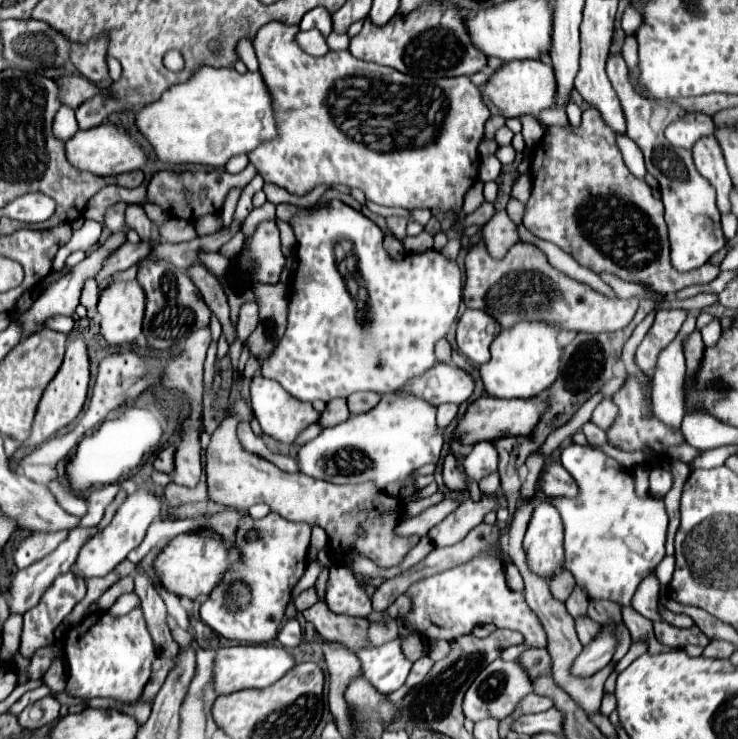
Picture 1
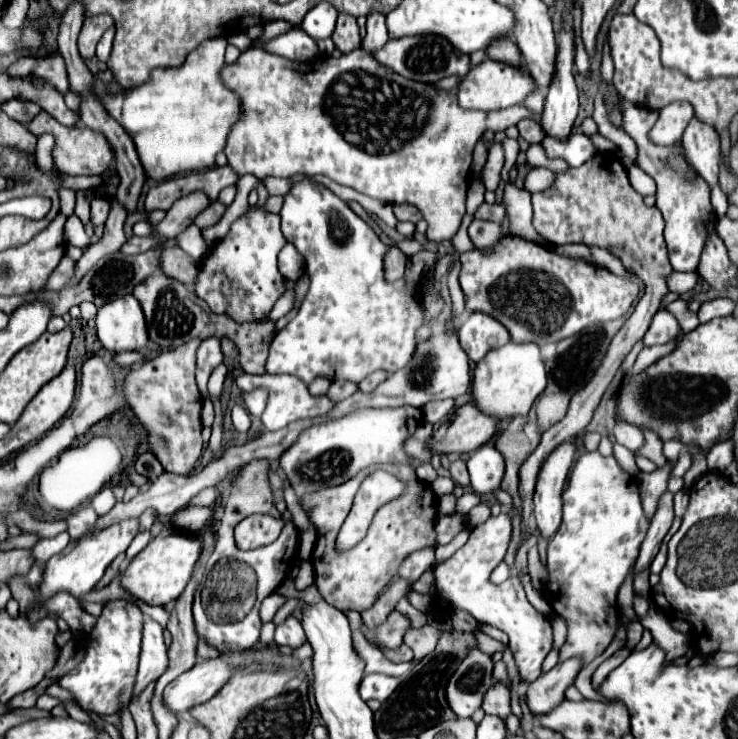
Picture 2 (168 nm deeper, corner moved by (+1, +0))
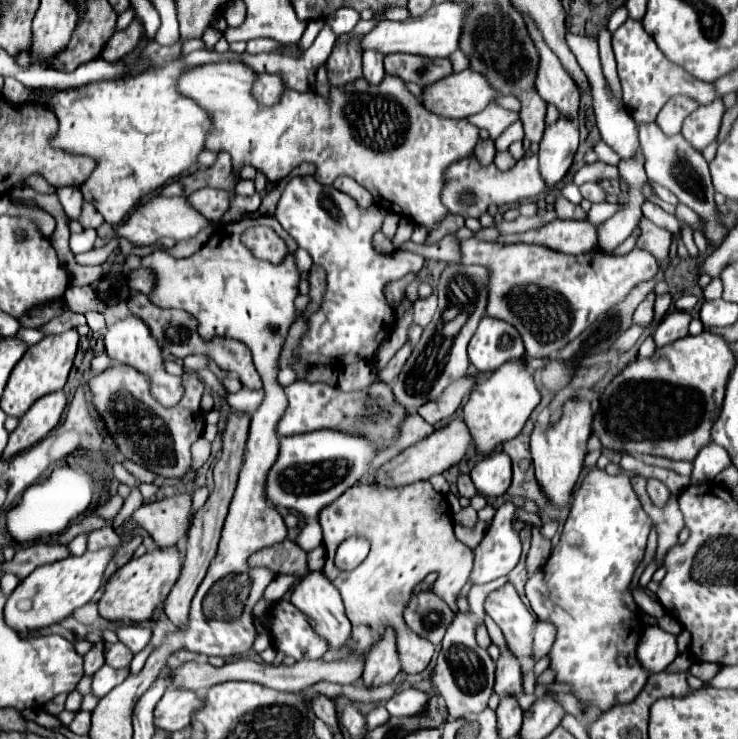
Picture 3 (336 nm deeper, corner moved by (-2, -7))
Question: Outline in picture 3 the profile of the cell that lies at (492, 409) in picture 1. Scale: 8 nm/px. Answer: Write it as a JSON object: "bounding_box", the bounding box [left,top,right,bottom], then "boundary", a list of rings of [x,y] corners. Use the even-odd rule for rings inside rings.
{"bounding_box":[374,420,472,488],"boundary":[[[452,420],[446,426],[434,430],[432,436],[402,450],[398,456],[382,464],[374,474],[374,484],[382,484],[386,488],[398,488],[398,486],[406,486],[418,480],[428,480],[430,476],[442,474],[450,466],[458,464],[470,446],[472,446],[472,440],[470,440],[470,434],[466,432],[466,424],[462,420]]]}

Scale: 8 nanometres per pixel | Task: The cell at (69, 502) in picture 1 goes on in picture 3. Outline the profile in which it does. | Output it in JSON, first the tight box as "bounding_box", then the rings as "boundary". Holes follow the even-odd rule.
{"bounding_box":[114,482,142,528],"boundary":[[[136,482],[136,486],[132,488],[132,494],[126,498],[122,510],[118,512],[118,516],[116,516],[116,520],[114,520],[114,528],[122,526],[124,520],[126,520],[126,518],[128,518],[140,504],[142,504],[142,494],[140,494],[140,490],[138,490],[138,482]]]}

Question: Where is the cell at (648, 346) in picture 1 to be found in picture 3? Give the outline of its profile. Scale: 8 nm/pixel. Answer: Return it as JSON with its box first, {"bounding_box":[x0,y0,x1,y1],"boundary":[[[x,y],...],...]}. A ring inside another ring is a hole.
{"bounding_box":[654,312,692,346],"boundary":[[[670,312],[664,316],[664,320],[658,324],[658,328],[654,330],[654,342],[656,346],[666,346],[678,338],[684,338],[688,334],[688,324],[690,324],[692,316],[688,312]]]}

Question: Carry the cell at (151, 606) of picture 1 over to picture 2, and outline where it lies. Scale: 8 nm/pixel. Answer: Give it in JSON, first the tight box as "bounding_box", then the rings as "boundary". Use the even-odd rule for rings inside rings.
{"bounding_box":[135,617,167,693],"boundary":[[[147,617],[143,621],[143,647],[135,693],[139,693],[143,685],[157,681],[165,673],[165,669],[167,669],[167,645],[163,643],[163,627],[151,617]]]}

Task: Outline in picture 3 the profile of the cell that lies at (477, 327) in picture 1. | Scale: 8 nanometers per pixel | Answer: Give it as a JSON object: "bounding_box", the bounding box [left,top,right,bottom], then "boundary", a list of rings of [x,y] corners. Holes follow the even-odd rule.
{"bounding_box":[468,316,524,370],"boundary":[[[484,316],[468,346],[470,362],[480,370],[496,370],[510,358],[524,356],[524,342],[518,330],[504,320]]]}

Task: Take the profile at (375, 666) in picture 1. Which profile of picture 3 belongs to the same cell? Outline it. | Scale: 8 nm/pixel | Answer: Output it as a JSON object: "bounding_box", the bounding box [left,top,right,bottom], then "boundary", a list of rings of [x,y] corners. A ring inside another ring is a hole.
{"bounding_box":[386,688,430,716],"boundary":[[[404,688],[388,700],[386,708],[392,716],[418,716],[428,710],[428,702],[430,696],[426,692],[420,692],[416,688]]]}

